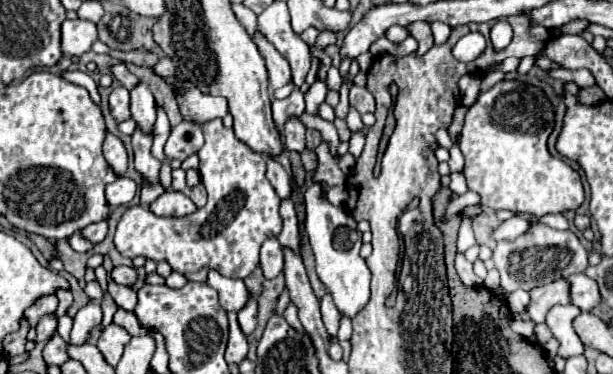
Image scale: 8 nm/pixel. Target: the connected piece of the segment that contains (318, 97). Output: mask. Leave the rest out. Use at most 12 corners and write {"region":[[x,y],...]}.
{"region":[[314,81],[306,93],[306,111],[316,115],[324,103],[326,83]]}

